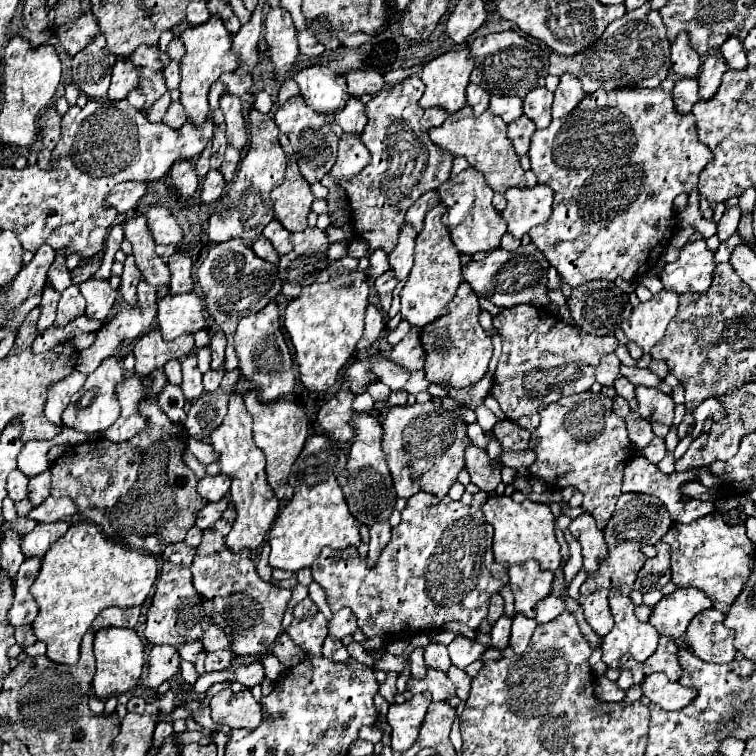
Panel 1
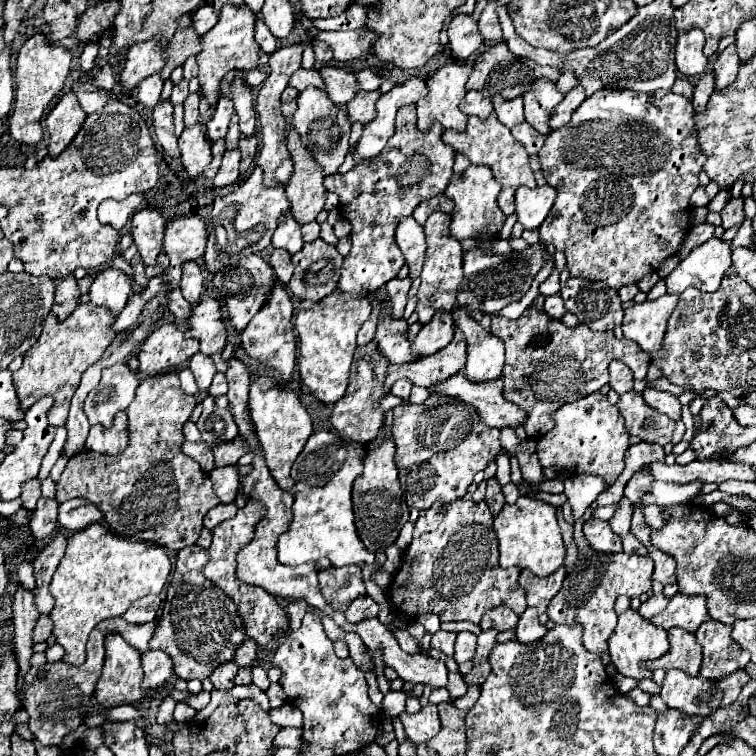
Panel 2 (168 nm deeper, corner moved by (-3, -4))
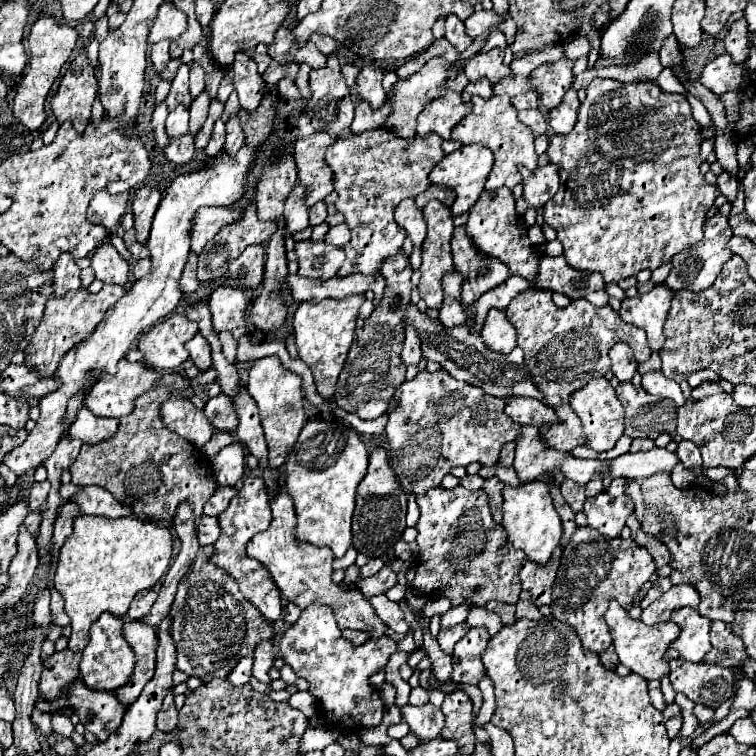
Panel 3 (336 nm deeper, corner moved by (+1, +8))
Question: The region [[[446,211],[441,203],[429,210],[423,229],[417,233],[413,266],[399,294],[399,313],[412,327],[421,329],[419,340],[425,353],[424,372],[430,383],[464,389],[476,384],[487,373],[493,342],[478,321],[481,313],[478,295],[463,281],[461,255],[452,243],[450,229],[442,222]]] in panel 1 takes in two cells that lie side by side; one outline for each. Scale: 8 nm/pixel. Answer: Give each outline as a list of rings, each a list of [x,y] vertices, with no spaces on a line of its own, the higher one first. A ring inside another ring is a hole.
[[[440,203],[426,214],[423,229],[417,233],[410,275],[399,294],[401,299],[399,313],[402,319],[419,329],[449,312],[448,304],[463,281],[461,255],[452,243],[450,229],[442,222],[446,211],[446,206]]]
[[[462,281],[448,304],[449,312],[421,329],[419,340],[425,353],[424,372],[430,383],[450,385],[454,389],[470,388],[487,373],[493,342],[478,321],[481,308],[477,296],[470,284]]]

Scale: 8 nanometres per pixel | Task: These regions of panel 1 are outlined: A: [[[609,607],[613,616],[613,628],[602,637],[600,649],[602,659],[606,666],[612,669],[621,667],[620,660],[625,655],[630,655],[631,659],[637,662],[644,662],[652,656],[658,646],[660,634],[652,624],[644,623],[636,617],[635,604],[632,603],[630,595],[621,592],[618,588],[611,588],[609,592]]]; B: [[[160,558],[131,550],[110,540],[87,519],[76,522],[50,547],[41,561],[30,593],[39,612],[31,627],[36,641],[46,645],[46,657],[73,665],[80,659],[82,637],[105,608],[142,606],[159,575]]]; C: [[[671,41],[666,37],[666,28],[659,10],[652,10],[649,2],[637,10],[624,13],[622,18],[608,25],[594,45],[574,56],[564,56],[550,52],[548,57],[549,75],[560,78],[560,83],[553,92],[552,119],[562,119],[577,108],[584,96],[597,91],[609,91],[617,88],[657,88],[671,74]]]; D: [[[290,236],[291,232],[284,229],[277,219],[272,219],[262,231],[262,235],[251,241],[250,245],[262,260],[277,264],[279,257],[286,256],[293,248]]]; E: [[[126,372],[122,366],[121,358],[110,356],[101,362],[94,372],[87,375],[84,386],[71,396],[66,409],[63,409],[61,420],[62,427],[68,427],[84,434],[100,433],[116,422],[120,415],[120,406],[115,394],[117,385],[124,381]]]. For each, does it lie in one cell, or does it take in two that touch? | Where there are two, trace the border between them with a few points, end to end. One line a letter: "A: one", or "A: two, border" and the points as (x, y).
A: one
B: one
C: two, border (559, 77), (565, 72), (569, 72), (578, 80), (581, 88), (587, 93)
D: two, border (262, 235), (271, 243), (278, 257)
E: one

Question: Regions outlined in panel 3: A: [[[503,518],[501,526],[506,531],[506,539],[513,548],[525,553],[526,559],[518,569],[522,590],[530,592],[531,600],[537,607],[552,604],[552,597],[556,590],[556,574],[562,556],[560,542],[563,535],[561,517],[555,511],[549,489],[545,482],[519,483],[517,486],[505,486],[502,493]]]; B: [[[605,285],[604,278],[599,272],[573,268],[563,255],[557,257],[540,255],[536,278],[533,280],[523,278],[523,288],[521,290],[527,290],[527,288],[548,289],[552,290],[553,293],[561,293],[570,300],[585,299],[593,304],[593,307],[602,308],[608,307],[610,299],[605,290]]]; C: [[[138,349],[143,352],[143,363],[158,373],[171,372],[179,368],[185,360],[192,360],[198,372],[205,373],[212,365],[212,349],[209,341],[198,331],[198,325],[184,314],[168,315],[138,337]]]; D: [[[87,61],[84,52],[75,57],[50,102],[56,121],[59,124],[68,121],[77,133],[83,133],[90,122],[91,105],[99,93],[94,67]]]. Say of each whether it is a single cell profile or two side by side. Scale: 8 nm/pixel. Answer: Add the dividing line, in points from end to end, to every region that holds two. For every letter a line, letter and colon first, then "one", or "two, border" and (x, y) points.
A: two, border (559, 547), (551, 553), (545, 563), (535, 563), (530, 559), (526, 559)
B: one
C: two, border (198, 331), (185, 343), (189, 358)
D: one

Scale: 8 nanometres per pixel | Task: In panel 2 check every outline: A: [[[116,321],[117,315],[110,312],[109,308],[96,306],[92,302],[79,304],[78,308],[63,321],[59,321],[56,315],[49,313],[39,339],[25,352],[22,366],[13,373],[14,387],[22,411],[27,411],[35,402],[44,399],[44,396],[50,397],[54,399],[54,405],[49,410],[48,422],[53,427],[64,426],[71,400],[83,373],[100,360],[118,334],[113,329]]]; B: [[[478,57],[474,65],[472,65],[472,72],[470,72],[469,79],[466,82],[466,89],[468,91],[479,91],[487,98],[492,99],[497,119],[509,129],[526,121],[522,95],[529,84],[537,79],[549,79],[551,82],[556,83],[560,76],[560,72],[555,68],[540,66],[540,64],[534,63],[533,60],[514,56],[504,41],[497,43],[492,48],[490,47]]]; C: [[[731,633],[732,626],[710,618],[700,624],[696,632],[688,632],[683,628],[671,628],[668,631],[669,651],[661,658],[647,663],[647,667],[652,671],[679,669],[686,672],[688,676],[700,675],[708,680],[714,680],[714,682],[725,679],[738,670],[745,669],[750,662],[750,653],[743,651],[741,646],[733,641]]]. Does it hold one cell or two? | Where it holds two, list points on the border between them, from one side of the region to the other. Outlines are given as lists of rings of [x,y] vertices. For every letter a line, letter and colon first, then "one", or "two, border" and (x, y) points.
A: one
B: two, border (521, 97), (505, 98), (497, 95), (492, 99)
C: two, border (694, 632), (696, 641), (701, 647), (700, 674)

